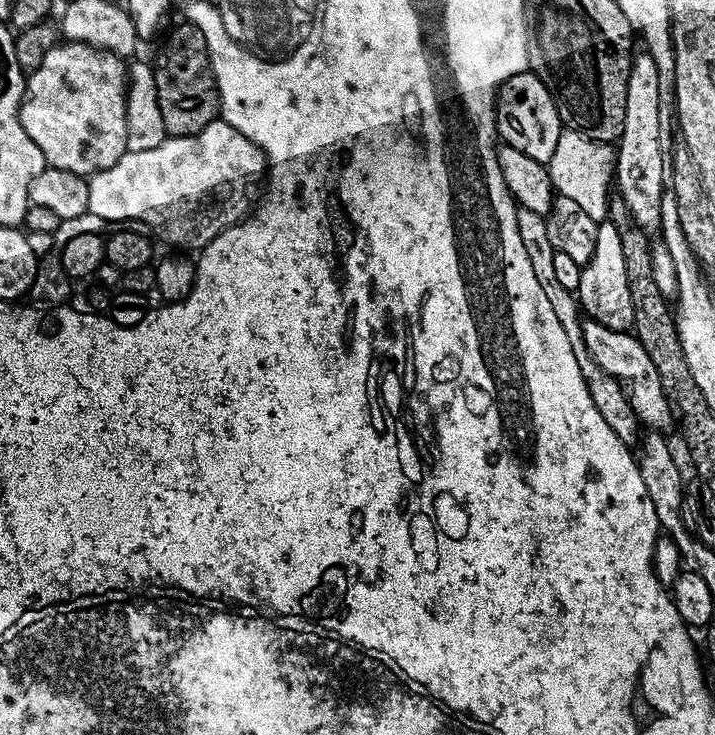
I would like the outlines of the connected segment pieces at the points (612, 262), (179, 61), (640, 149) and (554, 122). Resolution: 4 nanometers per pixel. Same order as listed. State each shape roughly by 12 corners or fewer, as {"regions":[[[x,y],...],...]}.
{"regions":[[[611,222],[580,273],[578,303],[610,330],[632,328],[622,241]],[[180,22],[152,64],[168,136],[220,116],[202,30]],[[630,66],[616,184],[634,222],[660,227],[658,66]],[[530,70],[496,94],[503,143],[548,166],[562,131]]]}

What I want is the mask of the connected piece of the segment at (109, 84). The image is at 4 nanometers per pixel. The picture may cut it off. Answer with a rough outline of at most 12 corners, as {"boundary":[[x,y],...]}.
{"boundary":[[57,43],[27,73],[20,121],[82,177],[128,151],[128,69]]}

